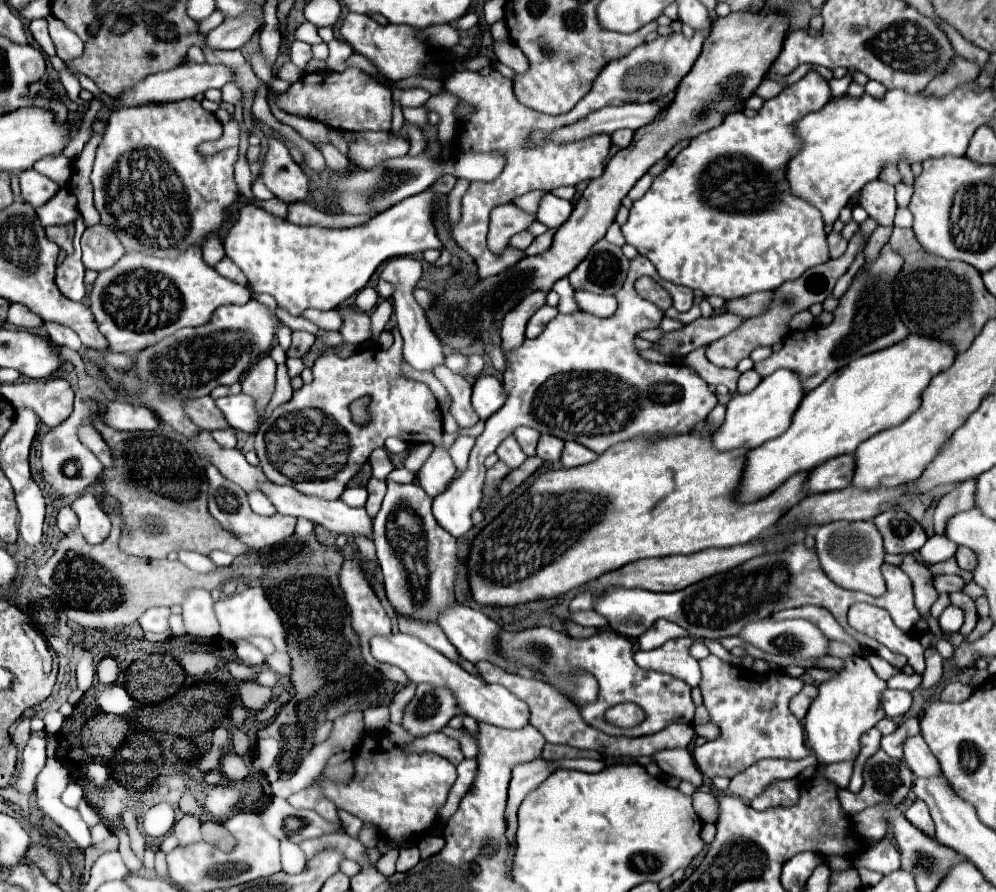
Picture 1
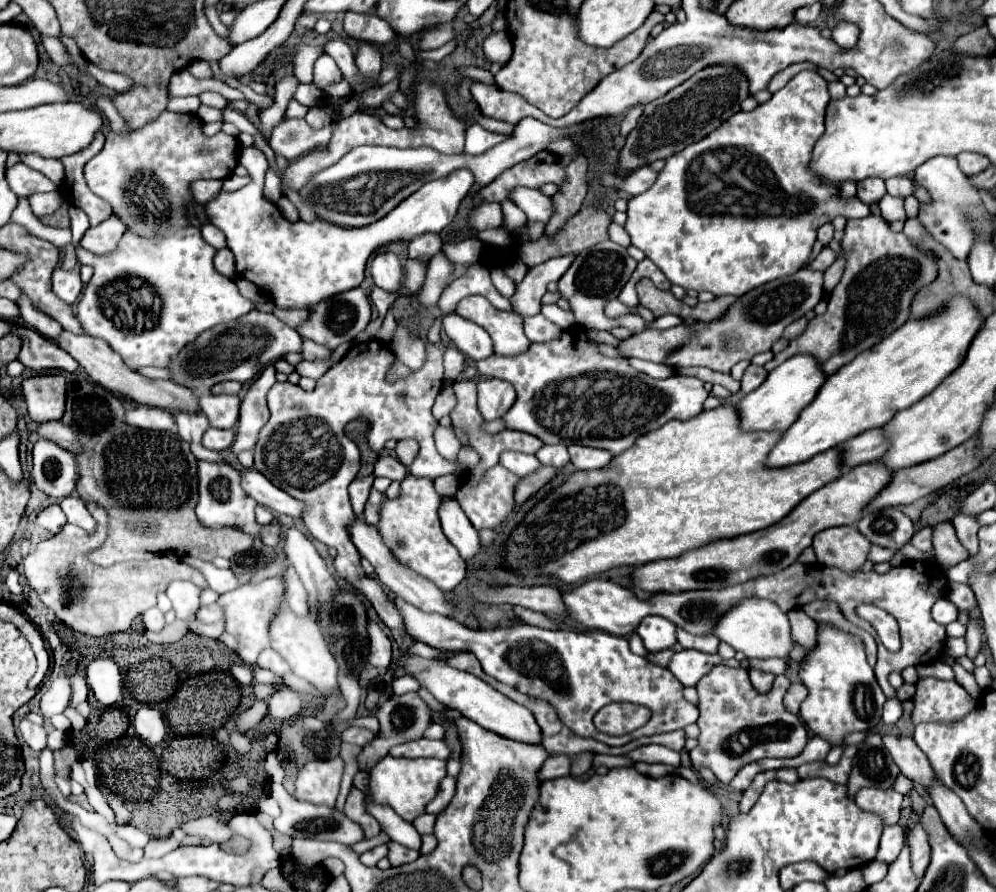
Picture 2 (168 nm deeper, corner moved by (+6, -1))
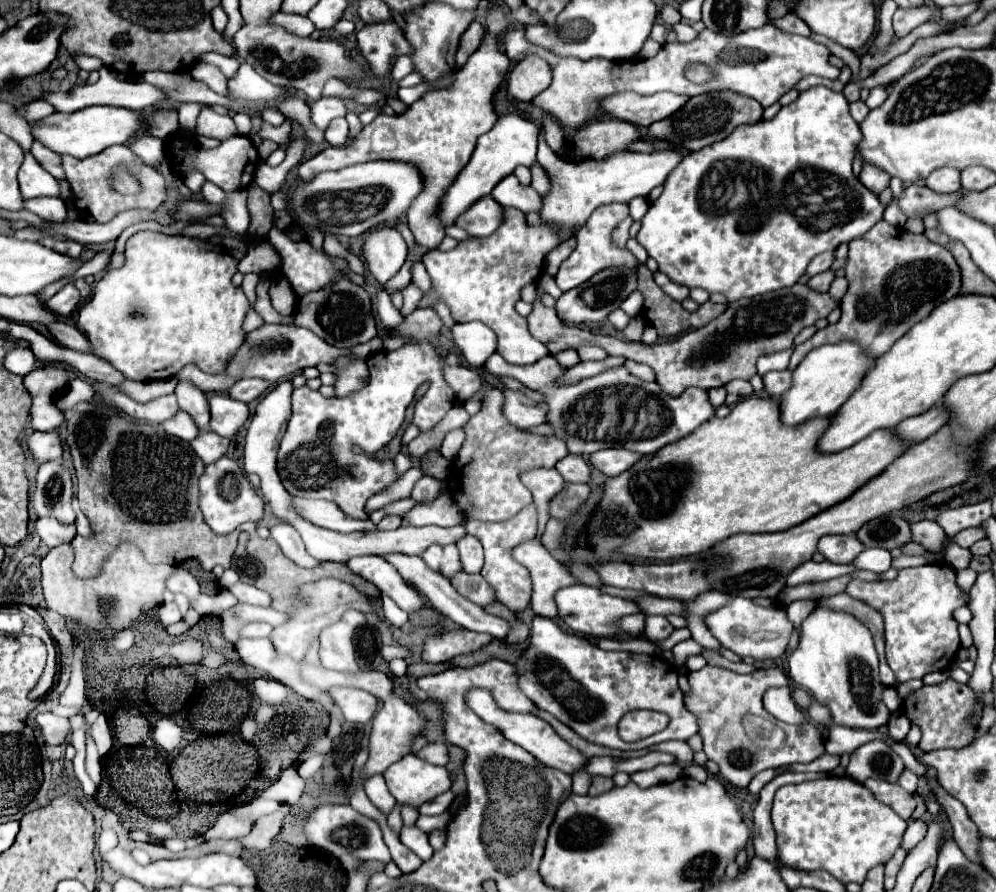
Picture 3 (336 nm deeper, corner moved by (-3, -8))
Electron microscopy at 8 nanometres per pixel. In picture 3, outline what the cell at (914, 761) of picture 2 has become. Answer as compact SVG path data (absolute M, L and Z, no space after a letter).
M940 786L934 788L936 800L942 804L950 824L952 824L952 834L956 844L962 848L962 852L976 864L980 864L980 852L978 852L978 828L974 828L974 822L968 818L966 808L952 796L948 796Z

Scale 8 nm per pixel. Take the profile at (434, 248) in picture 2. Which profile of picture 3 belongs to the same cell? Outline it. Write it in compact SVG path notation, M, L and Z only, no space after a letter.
M522 4L518 10L508 10L508 14L502 8L492 6L486 14L488 36L482 40L478 50L468 58L468 62L456 72L456 82L452 84L452 88L426 92L404 114L396 114L396 116L378 114L374 122L362 128L354 144L338 146L338 148L328 146L314 158L302 162L298 166L300 176L310 180L318 172L340 170L370 160L398 160L398 162L416 164L420 168L418 172L422 174L422 192L414 198L414 204L406 212L408 226L418 244L426 248L438 246L444 238L444 226L438 218L438 206L442 202L442 196L456 180L458 172L462 172L462 168L468 164L476 148L478 136L484 134L486 130L492 130L492 126L498 120L492 102L494 102L494 94L500 90L510 70L508 56L502 54L498 48L498 34L504 34L514 22L528 26L528 24L542 24L542 18L526 4Z

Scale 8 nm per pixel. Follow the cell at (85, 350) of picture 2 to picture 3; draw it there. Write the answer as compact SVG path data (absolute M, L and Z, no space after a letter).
M52 322L46 328L58 344L72 348L72 350L80 350L80 352L82 350L90 352L90 344L86 344L86 336L82 336L82 332L76 326L70 326L64 322Z

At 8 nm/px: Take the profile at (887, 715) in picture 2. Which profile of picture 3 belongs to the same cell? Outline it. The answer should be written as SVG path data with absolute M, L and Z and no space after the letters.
M894 712L890 716L890 722L888 722L888 734L894 742L902 742L906 738L910 730L910 722L906 720L906 716L902 716L902 712Z

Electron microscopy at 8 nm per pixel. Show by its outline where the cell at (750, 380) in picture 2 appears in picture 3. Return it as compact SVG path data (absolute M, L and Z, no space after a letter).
M790 370L768 372L768 374L764 374L762 378L764 378L766 392L768 392L768 396L772 396L772 398L782 396L782 392L790 390L790 384L792 384L792 372L790 372Z

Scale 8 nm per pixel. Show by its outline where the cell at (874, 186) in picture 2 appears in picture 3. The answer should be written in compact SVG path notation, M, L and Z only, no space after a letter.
M864 164L858 178L866 188L870 188L876 194L880 194L890 184L890 176L882 168L876 168L874 164Z

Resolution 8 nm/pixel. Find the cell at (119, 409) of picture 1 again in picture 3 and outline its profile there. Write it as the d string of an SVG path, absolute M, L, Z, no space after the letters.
M182 410L178 412L178 416L162 422L162 428L168 434L172 434L176 438L182 438L182 440L194 440L200 434L200 430L198 430L196 422L192 420L192 416L188 412L182 412Z

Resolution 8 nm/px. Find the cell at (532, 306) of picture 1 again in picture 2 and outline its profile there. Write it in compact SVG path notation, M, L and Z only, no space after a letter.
M563 255L531 267L525 279L517 283L515 295L509 299L513 313L519 315L521 319L537 315L541 311L541 297L547 293L549 281L559 281L561 275L569 269L573 259L575 259L573 255Z

